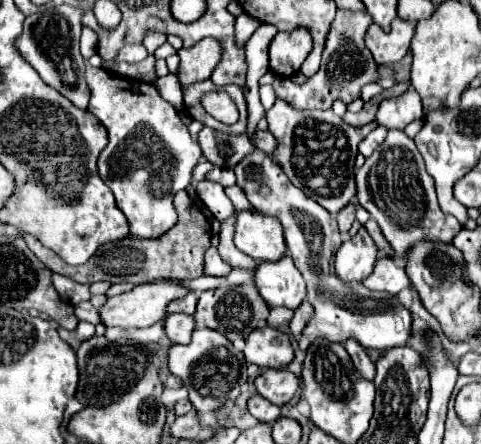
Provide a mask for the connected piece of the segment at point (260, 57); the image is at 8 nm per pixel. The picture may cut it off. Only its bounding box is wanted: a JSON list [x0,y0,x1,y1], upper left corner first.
[243,24,277,140]

